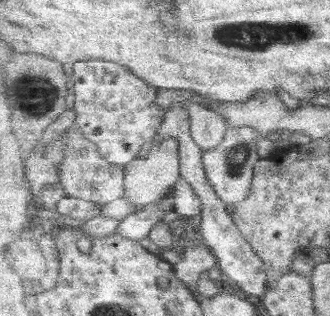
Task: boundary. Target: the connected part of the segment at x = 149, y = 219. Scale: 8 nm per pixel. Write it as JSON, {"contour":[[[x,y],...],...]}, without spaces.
{"contour":[[[174,192],[166,194],[165,199],[147,205],[143,211],[135,211],[121,221],[117,228],[117,235],[129,240],[141,241],[149,236],[149,232],[155,229],[155,224],[161,221],[161,217],[174,211]]]}

